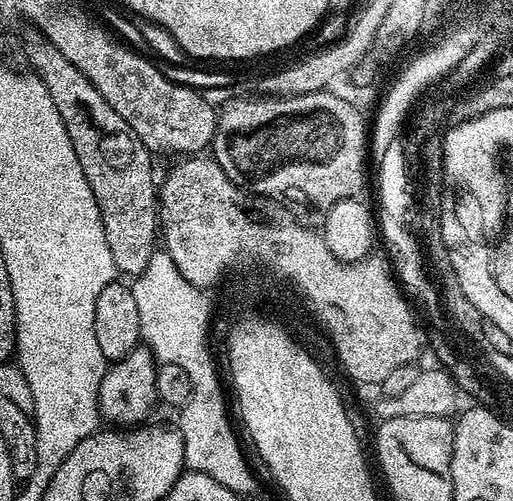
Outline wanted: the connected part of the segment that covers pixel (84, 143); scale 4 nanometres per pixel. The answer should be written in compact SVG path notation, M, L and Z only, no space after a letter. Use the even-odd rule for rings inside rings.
M28 32L32 33L24 37L24 53L32 64L31 72L39 77L46 91L50 91L50 99L54 99L54 107L58 107L58 115L62 115L66 135L70 135L74 155L78 155L78 163L82 163L82 175L86 175L86 183L90 183L90 191L94 191L94 199L100 208L102 227L106 231L106 243L110 243L110 255L114 255L117 274L135 279L146 271L152 254L158 249L158 185L157 182L152 182L153 154L149 153L142 139L134 135L130 123L126 123L126 119L118 115L114 105L106 103L98 87L94 87L94 83L90 83L90 79L86 79L86 75L78 71L78 67L74 67L51 45L43 33Z

